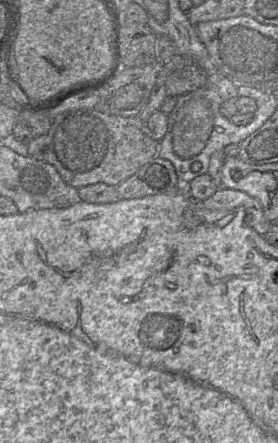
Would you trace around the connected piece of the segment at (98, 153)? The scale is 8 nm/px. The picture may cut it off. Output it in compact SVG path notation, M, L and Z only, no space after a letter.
M94 108L68 110L57 115L45 134L27 144L29 157L52 165L67 185L77 189L96 183L119 185L157 157L158 146L159 141L146 135L144 123L138 116L109 115Z

